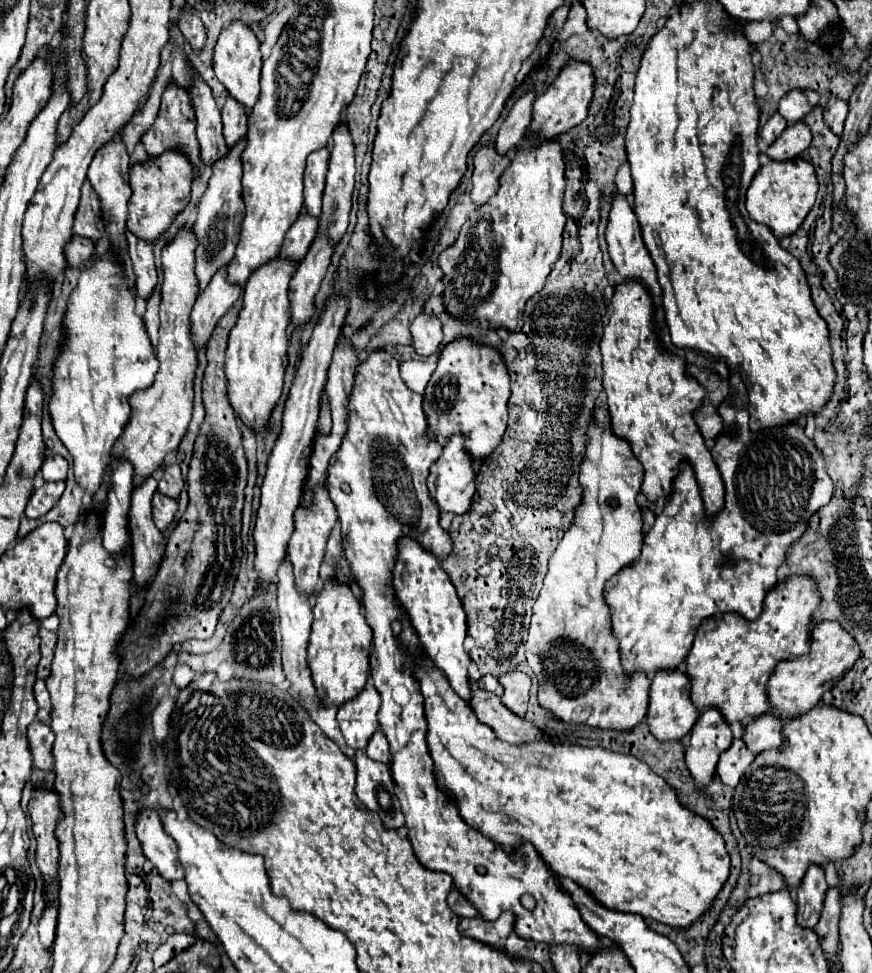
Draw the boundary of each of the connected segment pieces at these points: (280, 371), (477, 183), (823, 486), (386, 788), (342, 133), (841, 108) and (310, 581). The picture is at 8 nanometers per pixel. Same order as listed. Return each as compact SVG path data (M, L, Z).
M300 211L296 223L288 229L280 255L252 273L244 287L242 309L234 329L230 331L228 351L226 351L226 377L228 377L228 397L230 403L244 425L250 429L264 429L274 405L282 395L284 371L288 365L288 325L290 317L290 279L296 273L296 261L304 257L310 243L318 233L318 217Z
M482 147L474 157L472 191L470 199L476 207L482 207L498 189L498 179L508 167L508 157L500 157L494 147Z
M736 371L730 377L730 387L730 397L718 407L718 413L724 421L724 431L716 437L712 447L714 461L726 487L722 511L716 515L706 513L692 465L688 465L688 461L680 463L678 477L672 483L672 493L668 495L662 513L656 517L652 529L644 535L640 559L618 571L604 589L604 597L612 613L614 635L620 641L624 671L644 671L652 677L662 669L652 677L648 705L648 725L658 741L682 739L700 715L700 709L696 709L690 699L692 681L688 673L678 667L694 643L700 621L724 611L736 611L746 619L756 619L764 609L766 593L776 585L776 571L784 563L788 547L802 537L808 527L808 519L830 501L834 489L834 483L826 471L824 455L818 451L816 443L806 437L804 425L792 421L780 427L750 431L748 409L742 399L742 395L746 395L746 385Z
M364 749L356 751L356 795L360 803L368 811L376 811L388 829L398 829L404 825L404 815L400 811L400 803L396 801L394 781L390 773L390 765L382 761L374 761L366 755Z
M340 121L334 129L332 135L332 155L330 155L330 167L328 167L328 175L326 175L326 189L324 189L324 199L322 199L322 215L320 215L320 225L332 221L332 225L328 225L328 235L332 237L332 241L340 241L342 235L346 233L348 227L348 215L350 215L350 205L352 205L352 189L354 189L354 141L350 135L350 129L346 125L346 121Z
M832 99L824 107L824 119L836 135L842 135L846 115L848 115L848 103L842 99Z
M320 489L320 493L316 493L316 501L312 505L312 509L304 509L304 505L300 505L300 511L296 511L296 517L294 517L294 533L292 533L292 539L288 543L288 559L294 567L294 581L296 581L296 589L300 595L314 595L316 591L316 583L318 583L318 569L320 569L320 563L324 559L324 551L326 551L326 541L328 541L328 535L334 527L334 523L338 521L338 515L336 515L336 509L328 497L328 493L324 489Z

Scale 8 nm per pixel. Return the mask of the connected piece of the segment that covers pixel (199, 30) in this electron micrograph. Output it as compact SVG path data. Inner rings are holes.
M186 15L186 17L180 17L178 27L180 27L180 31L184 33L186 41L190 43L192 51L194 51L194 53L200 53L200 51L204 49L206 39L208 39L204 23L202 23L198 17L190 17L190 15Z

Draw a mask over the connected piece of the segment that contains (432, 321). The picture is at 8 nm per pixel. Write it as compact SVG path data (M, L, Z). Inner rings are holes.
M422 313L410 327L414 337L414 349L418 355L432 355L440 349L442 343L442 321L436 315Z

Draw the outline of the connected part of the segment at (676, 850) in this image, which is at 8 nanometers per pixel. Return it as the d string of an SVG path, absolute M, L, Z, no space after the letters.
M428 659L418 663L416 669L416 679L424 695L428 721L426 739L434 759L436 781L442 791L458 801L458 811L468 825L504 845L508 853L514 851L520 841L530 841L554 873L576 881L608 909L638 913L644 919L686 929L712 907L730 875L726 843L712 823L688 811L676 791L648 765L632 755L606 751L602 747L532 743L554 739L534 723L514 715L500 697L480 689L476 681L470 681L472 701L468 705L452 691L444 675L440 675Z

